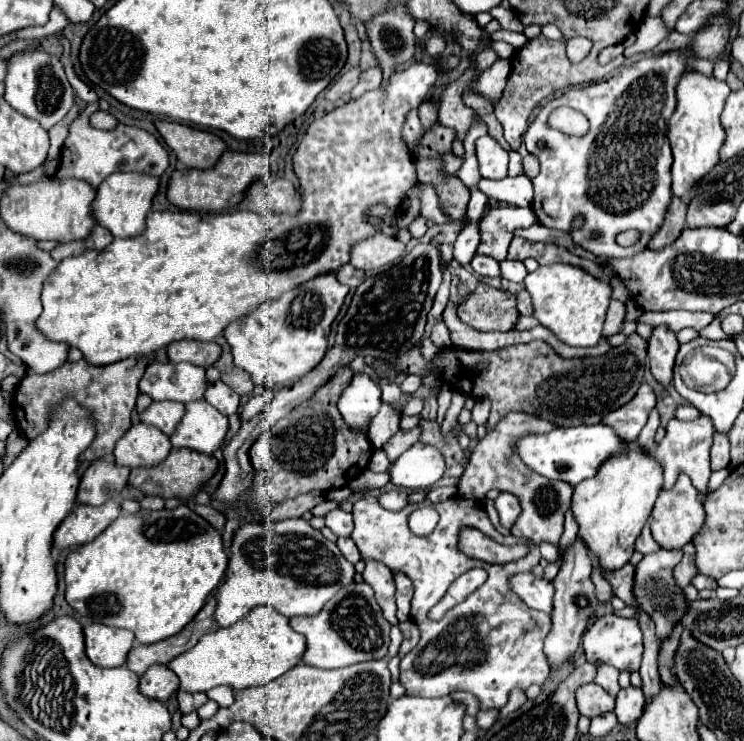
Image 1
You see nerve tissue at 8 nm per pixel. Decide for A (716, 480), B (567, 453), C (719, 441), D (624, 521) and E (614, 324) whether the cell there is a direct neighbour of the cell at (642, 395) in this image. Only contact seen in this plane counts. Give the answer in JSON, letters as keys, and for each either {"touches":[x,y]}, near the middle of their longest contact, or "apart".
{"A":"apart","B":{"touches":[611,428]},"C":"apart","D":{"touches":[629,439]},"E":"apart"}

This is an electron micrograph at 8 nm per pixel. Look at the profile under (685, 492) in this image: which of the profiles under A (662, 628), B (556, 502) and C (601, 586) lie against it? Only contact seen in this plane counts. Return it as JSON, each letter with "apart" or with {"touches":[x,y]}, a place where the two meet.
{"A":{"touches":[670,550]},"B":"apart","C":"apart"}

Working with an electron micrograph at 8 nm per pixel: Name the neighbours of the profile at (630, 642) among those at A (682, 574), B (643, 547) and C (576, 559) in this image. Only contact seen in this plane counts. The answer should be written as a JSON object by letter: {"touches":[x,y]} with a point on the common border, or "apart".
{"A":"apart","B":"apart","C":{"touches":[584,631]}}

